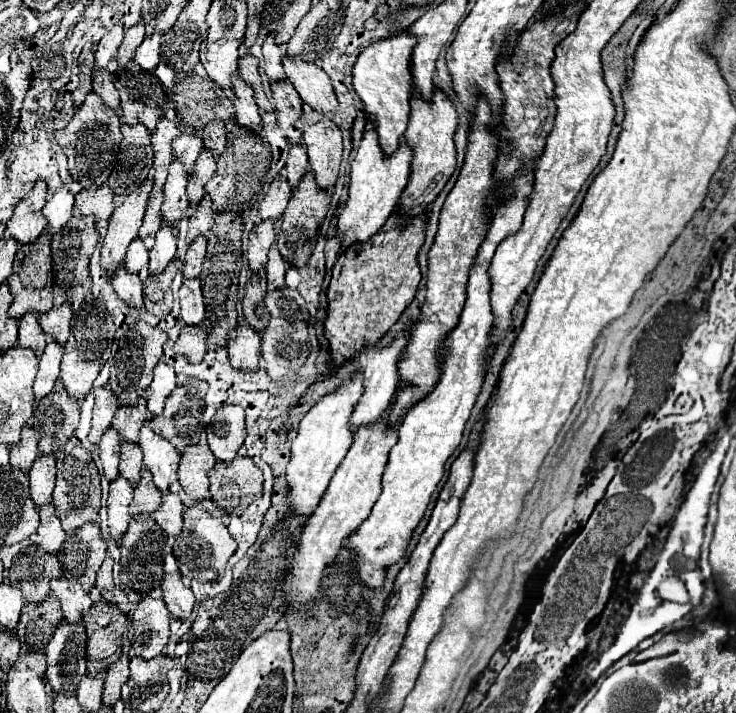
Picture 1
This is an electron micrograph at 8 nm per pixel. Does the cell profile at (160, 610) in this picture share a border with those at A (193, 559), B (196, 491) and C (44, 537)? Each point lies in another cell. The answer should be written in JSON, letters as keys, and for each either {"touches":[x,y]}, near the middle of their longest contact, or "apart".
{"A":"apart","B":"apart","C":"apart"}

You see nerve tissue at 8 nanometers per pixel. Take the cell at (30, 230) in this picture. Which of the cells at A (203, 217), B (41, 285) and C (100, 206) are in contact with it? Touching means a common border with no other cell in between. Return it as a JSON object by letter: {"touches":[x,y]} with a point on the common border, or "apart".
{"A":"apart","B":{"touches":[35,239]},"C":"apart"}

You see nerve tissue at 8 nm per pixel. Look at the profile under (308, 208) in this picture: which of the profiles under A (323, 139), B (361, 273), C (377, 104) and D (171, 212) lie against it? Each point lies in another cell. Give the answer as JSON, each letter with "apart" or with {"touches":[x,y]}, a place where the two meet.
{"A":{"touches":[317,183]},"B":"apart","C":"apart","D":"apart"}

